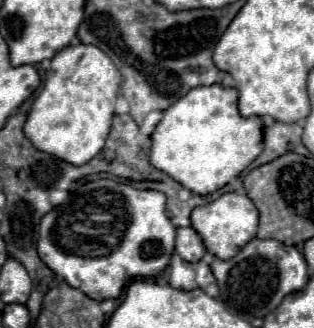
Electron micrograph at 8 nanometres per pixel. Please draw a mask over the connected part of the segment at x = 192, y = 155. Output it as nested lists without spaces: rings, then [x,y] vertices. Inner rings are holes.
[[[223,84],[197,86],[163,112],[163,118],[151,134],[151,140],[151,164],[183,184],[187,190],[203,196],[229,184],[263,152],[263,120],[259,116],[243,118],[239,114],[235,88],[227,88]]]

